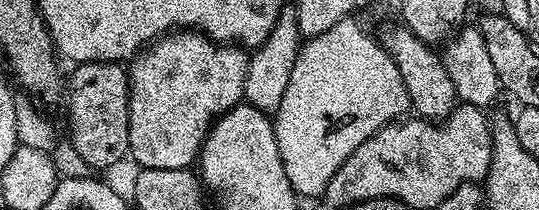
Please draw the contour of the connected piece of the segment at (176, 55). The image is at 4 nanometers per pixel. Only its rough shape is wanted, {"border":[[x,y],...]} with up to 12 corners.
{"border":[[197,29],[128,67],[131,160],[191,168],[247,52]]}

